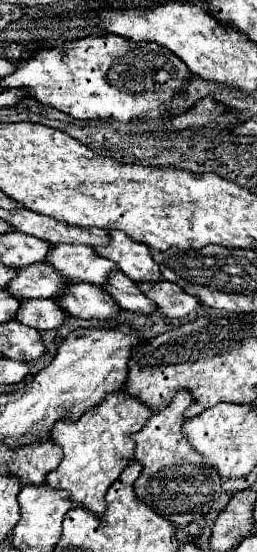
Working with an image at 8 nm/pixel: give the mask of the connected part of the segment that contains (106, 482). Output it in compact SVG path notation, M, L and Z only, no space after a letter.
M120 389L108 393L98 405L76 421L62 417L52 429L52 439L64 449L64 459L58 469L48 473L46 483L50 487L68 491L74 505L84 505L86 509L102 515L106 509L104 495L108 487L116 481L116 477L120 477L122 469L132 459L132 433L140 431L152 413L154 411L140 397L130 397L124 389Z

